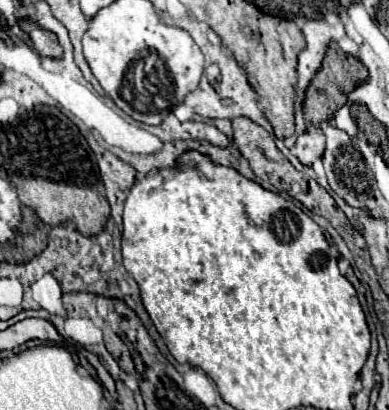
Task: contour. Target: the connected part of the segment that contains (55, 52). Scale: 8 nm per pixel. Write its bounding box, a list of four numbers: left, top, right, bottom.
[19,22,61,58]

